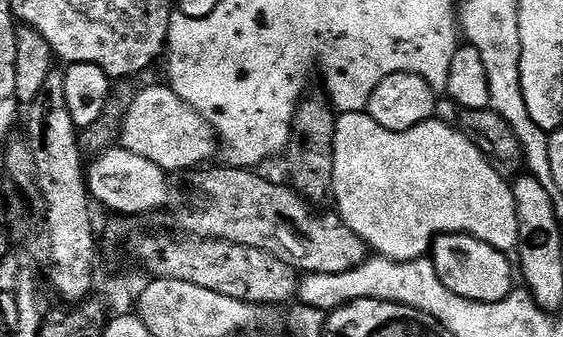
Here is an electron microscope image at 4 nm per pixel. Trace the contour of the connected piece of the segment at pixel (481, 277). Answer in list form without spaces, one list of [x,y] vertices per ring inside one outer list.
[[[464,233],[459,235],[438,235],[433,240],[431,258],[435,265],[435,273],[439,273],[439,281],[443,281],[443,285],[447,285],[447,289],[451,289],[451,293],[455,293],[467,301],[498,303],[507,298],[509,292],[514,290],[513,275],[515,279],[515,267],[514,264],[513,267],[509,264],[510,256],[506,252],[479,241],[473,235]]]

